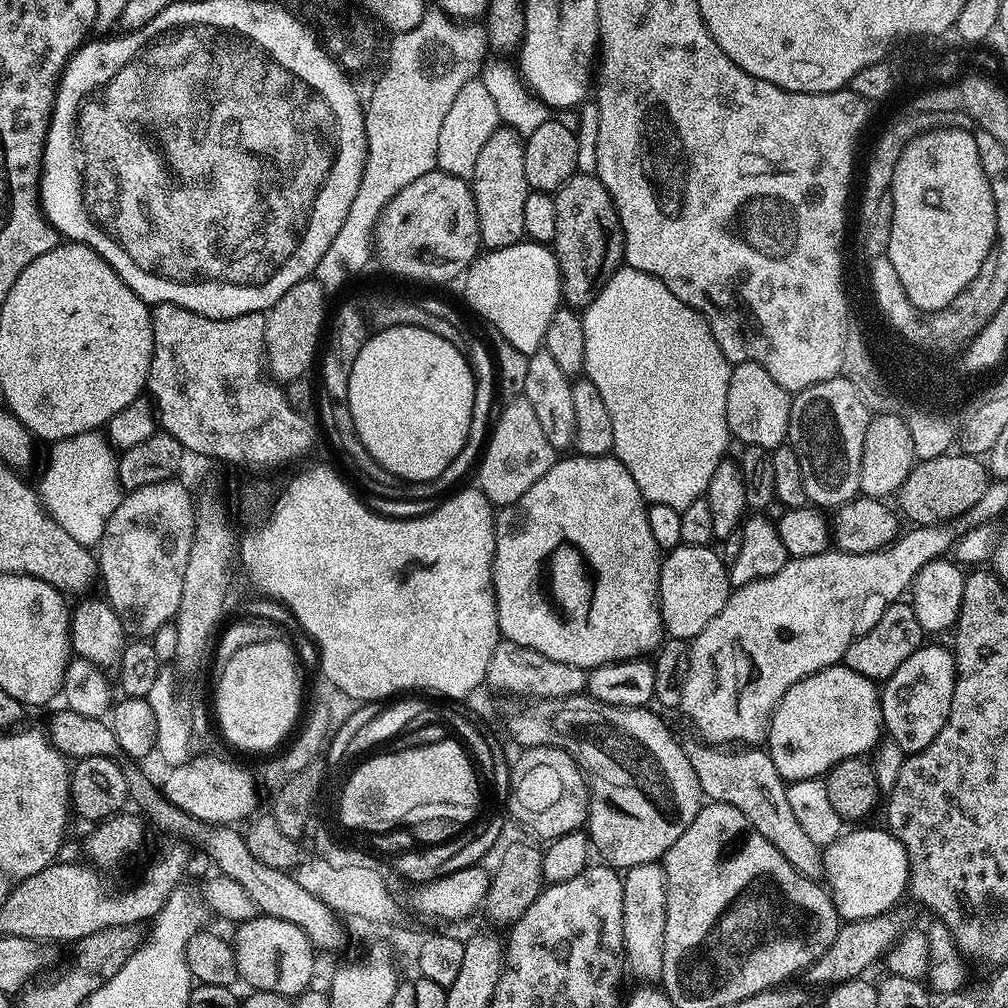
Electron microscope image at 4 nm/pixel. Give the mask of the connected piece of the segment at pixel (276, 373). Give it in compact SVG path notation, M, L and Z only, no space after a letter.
M309 278L290 286L290 290L286 290L286 294L282 294L282 298L278 298L278 302L267 309L264 342L270 357L270 372L277 381L287 382L299 376L307 376L313 371L322 348L322 333L326 328L324 299L326 293L319 280Z

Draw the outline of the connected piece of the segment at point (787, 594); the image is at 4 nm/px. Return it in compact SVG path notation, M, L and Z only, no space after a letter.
M944 522L937 523L935 526L912 526L909 529L905 536L904 533L897 535L896 539L887 548L880 548L876 552L850 554L839 550L829 550L817 556L805 554L790 558L786 562L786 566L782 566L782 570L778 570L778 574L767 576L762 580L755 580L742 588L735 589L729 595L726 606L722 606L722 610L718 610L718 614L714 614L714 618L710 618L707 626L690 641L692 650L690 674L686 678L686 686L682 694L682 712L685 712L696 723L697 730L708 739L705 741L716 746L763 745L768 739L768 727L772 725L772 715L776 712L776 707L779 706L780 699L786 694L786 690L790 690L790 686L794 686L799 680L814 674L818 670L828 668L832 664L841 663L850 642L854 642L859 636L866 634L866 630L870 630L874 626L874 622L878 622L878 618L882 618L882 614L888 607L897 603L903 597L900 596L903 592L905 595L911 589L912 582L922 570L922 566L926 566L931 560L943 557L958 539L954 528Z

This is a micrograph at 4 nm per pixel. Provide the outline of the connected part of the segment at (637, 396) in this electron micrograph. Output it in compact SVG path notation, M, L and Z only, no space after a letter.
M621 266L604 288L583 309L586 334L587 379L598 386L606 410L614 422L612 452L630 470L648 504L685 508L701 499L714 478L714 470L726 458L730 433L726 422L726 386L733 365L722 354L714 334L700 313L686 306L657 276Z

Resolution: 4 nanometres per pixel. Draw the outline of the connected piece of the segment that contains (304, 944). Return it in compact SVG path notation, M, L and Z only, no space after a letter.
M258 914L235 931L236 969L239 979L245 980L249 989L295 998L309 987L317 953L302 929L290 922L282 922L282 918Z

